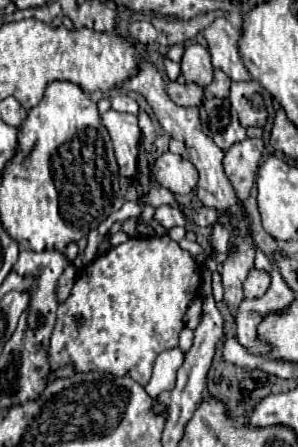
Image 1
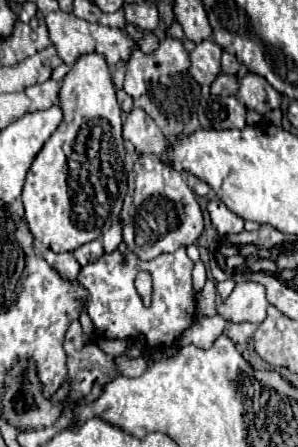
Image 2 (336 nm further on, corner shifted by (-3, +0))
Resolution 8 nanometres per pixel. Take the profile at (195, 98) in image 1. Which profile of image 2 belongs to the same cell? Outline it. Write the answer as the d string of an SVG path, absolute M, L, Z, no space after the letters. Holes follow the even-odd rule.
M221 73L215 79L215 83L211 85L211 91L215 95L237 95L237 91L239 91L239 77L237 75Z

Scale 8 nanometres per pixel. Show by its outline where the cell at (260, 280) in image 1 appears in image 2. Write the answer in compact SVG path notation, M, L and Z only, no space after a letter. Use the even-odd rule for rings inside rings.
M237 283L233 293L219 305L219 315L233 323L261 323L267 317L269 301L261 283Z

